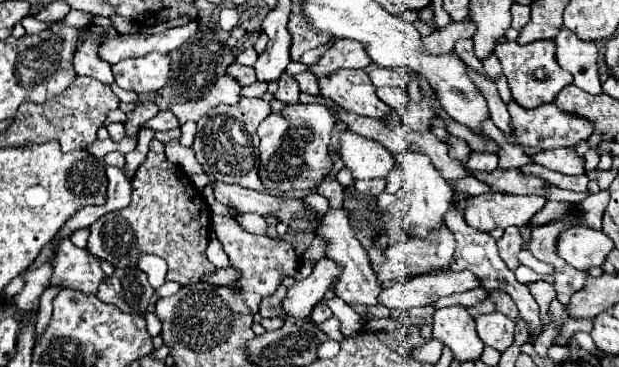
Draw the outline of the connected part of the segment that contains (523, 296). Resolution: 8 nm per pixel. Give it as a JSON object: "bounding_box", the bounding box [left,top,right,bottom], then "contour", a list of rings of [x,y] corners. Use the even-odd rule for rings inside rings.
{"bounding_box":[446,208,542,336],"contour":[[[450,208],[448,214],[446,214],[446,226],[450,228],[450,232],[454,234],[456,238],[456,250],[454,250],[454,258],[450,262],[450,270],[470,270],[472,274],[476,274],[476,278],[480,278],[480,286],[484,290],[494,290],[494,288],[502,288],[506,290],[511,296],[512,300],[516,302],[520,314],[524,320],[528,320],[532,324],[532,330],[534,330],[534,336],[538,336],[542,332],[542,324],[538,320],[538,304],[536,300],[532,298],[530,290],[526,284],[522,284],[516,280],[514,272],[506,268],[506,264],[500,260],[498,256],[498,248],[496,248],[496,242],[490,234],[482,234],[480,230],[474,230],[472,226],[468,228],[468,224],[464,222],[462,218],[462,212]]]}

